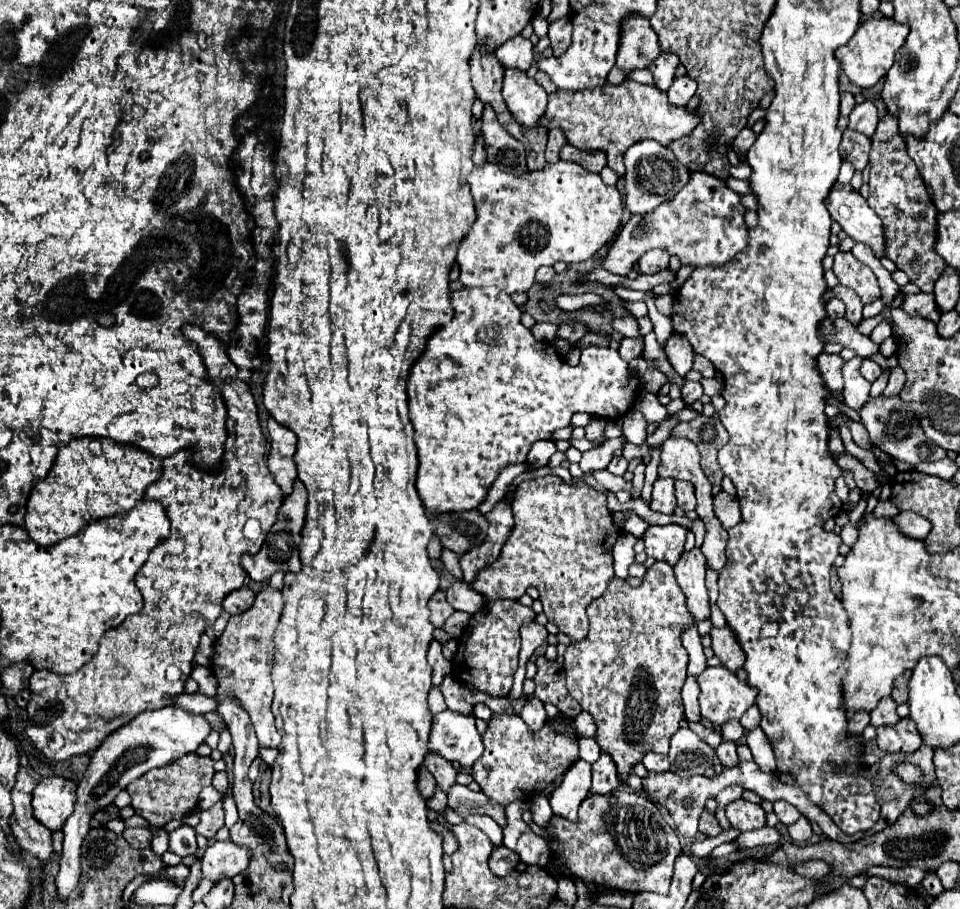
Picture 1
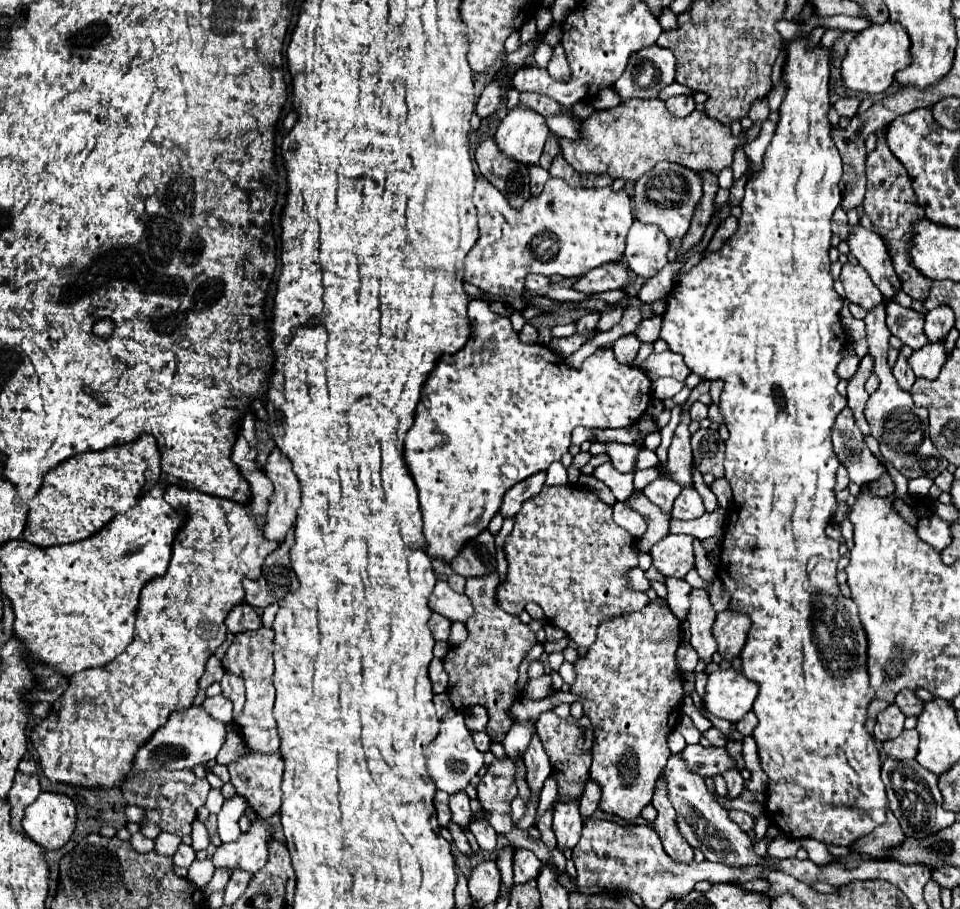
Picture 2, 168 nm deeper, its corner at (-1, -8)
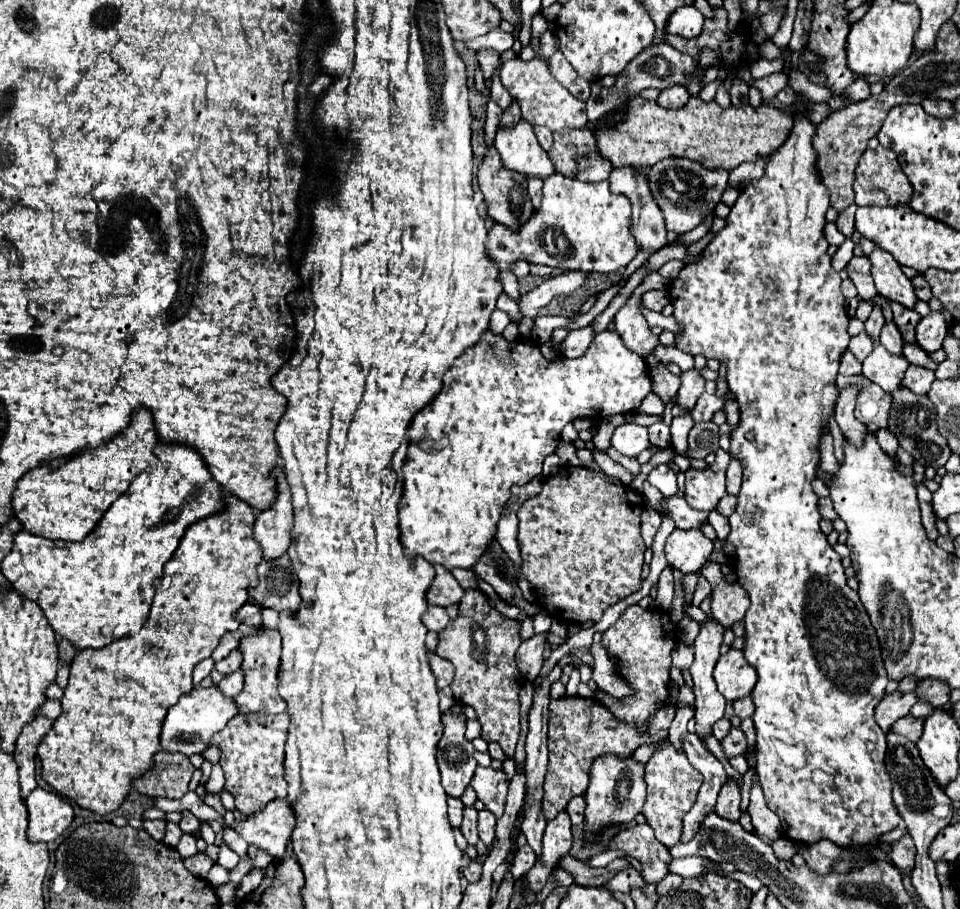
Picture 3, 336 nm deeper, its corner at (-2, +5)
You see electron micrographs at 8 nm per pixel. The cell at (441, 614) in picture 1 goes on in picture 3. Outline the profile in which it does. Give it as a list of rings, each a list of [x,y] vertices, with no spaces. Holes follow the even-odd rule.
[[[430,606],[426,610],[426,614],[422,616],[422,622],[428,630],[434,630],[434,632],[440,632],[442,628],[446,628],[446,624],[450,622],[446,610],[442,606]]]

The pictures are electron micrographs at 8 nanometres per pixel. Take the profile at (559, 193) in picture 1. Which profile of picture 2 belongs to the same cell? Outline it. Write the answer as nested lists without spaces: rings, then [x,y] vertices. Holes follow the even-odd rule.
[[[477,177],[473,203],[477,207],[479,217],[479,229],[481,237],[473,251],[465,257],[465,281],[473,283],[485,293],[491,293],[495,297],[521,297],[525,275],[537,273],[537,275],[561,275],[561,277],[579,277],[603,263],[619,263],[623,259],[625,251],[625,235],[633,223],[633,209],[631,199],[625,191],[613,191],[611,187],[603,189],[575,189],[565,185],[561,179],[549,179],[543,187],[543,193],[539,197],[531,197],[523,209],[515,211],[505,203],[505,197],[493,189],[483,177]]]

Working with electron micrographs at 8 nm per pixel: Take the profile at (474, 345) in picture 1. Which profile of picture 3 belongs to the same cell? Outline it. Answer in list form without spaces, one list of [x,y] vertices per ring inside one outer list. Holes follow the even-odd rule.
[[[486,330],[480,340],[468,348],[468,352],[464,352],[462,356],[458,356],[458,360],[454,360],[454,364],[446,370],[444,374],[444,384],[442,384],[442,390],[436,394],[436,398],[424,406],[412,420],[410,424],[410,446],[408,446],[408,456],[404,460],[404,466],[402,466],[402,472],[404,472],[404,496],[400,500],[400,540],[406,548],[406,552],[410,556],[422,556],[424,560],[428,560],[430,564],[442,564],[444,568],[470,568],[486,550],[488,542],[494,538],[496,534],[496,524],[500,520],[500,514],[502,514],[502,506],[504,502],[508,500],[510,496],[510,488],[514,484],[526,484],[530,478],[538,476],[542,472],[542,462],[548,454],[554,454],[558,444],[560,444],[560,434],[562,434],[562,428],[576,420],[576,418],[592,418],[592,420],[598,420],[598,418],[608,418],[608,416],[614,416],[614,414],[628,414],[632,410],[638,410],[640,402],[646,398],[646,394],[650,392],[650,374],[648,374],[648,366],[644,362],[642,356],[638,356],[636,352],[630,352],[620,336],[616,332],[610,332],[610,330],[604,330],[604,332],[598,332],[590,344],[590,348],[586,350],[586,354],[582,354],[580,358],[560,358],[560,356],[554,356],[552,360],[548,360],[542,352],[540,352],[540,346],[532,344],[532,342],[526,342],[526,340],[518,340],[518,342],[510,342],[506,340],[502,334],[494,334],[492,330]],[[430,438],[432,443],[435,443],[436,448],[424,448],[420,442]]]

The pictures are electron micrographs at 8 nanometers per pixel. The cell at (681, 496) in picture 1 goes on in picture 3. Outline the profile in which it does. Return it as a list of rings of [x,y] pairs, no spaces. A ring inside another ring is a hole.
[[[721,448],[715,452],[716,460],[706,470],[694,470],[688,468],[686,474],[686,486],[684,486],[684,498],[686,502],[696,508],[710,512],[716,508],[718,500],[726,494],[726,468],[730,464],[730,454]]]

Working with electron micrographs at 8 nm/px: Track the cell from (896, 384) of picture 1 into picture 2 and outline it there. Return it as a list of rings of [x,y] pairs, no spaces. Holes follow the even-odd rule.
[[[899,353],[895,365],[891,367],[891,373],[893,373],[893,377],[897,379],[899,387],[905,389],[905,391],[909,391],[911,385],[915,383],[915,375],[913,375],[913,371],[911,371],[911,367],[909,367],[909,363],[907,363],[907,357],[905,357],[903,353]]]

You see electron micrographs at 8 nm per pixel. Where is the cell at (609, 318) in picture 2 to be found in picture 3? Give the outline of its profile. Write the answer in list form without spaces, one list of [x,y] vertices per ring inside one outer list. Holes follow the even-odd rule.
[[[588,324],[586,328],[580,330],[572,330],[566,340],[560,344],[560,350],[566,358],[578,358],[586,352],[586,348],[590,346],[594,338],[594,324]]]

